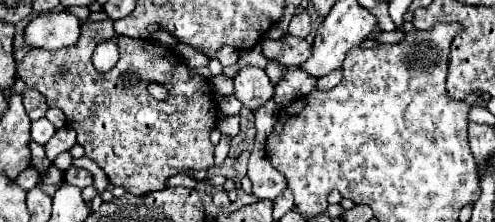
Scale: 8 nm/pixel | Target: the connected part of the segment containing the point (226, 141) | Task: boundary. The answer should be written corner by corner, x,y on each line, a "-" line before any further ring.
222,135
219,143
215,146
214,161
216,162
216,165
219,165
226,159
230,145
231,139

